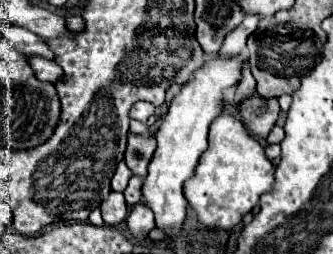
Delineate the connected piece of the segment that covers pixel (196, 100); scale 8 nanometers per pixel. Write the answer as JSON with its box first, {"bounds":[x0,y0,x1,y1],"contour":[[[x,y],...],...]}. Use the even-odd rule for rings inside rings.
{"bounds":[143,54,247,238],"contour":[[[237,54],[237,56],[215,56],[215,58],[205,60],[205,64],[191,74],[191,78],[181,86],[179,94],[171,100],[169,110],[167,110],[167,114],[165,114],[165,118],[163,118],[163,122],[161,122],[157,134],[155,134],[157,150],[155,150],[155,154],[151,158],[149,174],[147,174],[145,184],[143,184],[143,202],[147,202],[149,208],[153,210],[157,228],[163,228],[171,238],[181,232],[181,226],[183,226],[183,220],[185,220],[185,214],[187,214],[187,200],[183,196],[183,182],[193,176],[195,166],[199,162],[199,156],[207,148],[207,130],[209,130],[209,124],[213,122],[215,116],[221,114],[221,110],[225,106],[223,92],[227,88],[239,84],[241,70],[243,70],[243,64],[245,62],[247,62],[247,56],[245,54]]]}

